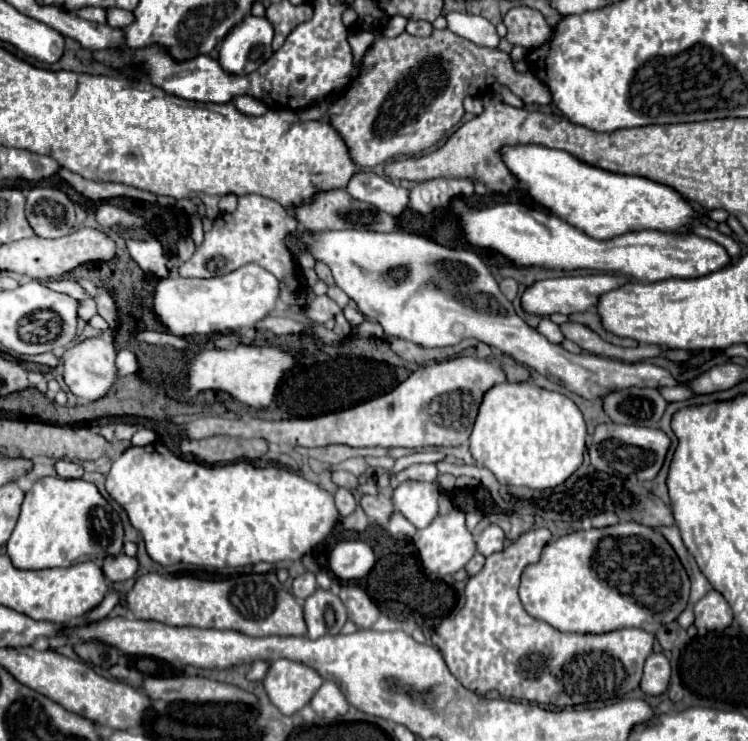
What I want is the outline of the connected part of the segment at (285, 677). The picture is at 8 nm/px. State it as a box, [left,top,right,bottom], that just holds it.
[264,658,324,716]

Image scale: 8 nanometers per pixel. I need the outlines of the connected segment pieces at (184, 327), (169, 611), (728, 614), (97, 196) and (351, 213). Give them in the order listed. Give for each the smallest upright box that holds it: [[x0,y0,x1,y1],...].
[[150,264,278,336],[126,572,306,636],[696,590,732,630],[58,168,154,202],[296,190,398,232]]

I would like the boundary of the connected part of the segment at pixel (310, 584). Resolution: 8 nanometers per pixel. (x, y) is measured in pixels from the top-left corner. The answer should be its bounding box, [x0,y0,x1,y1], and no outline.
[292,572,318,600]

